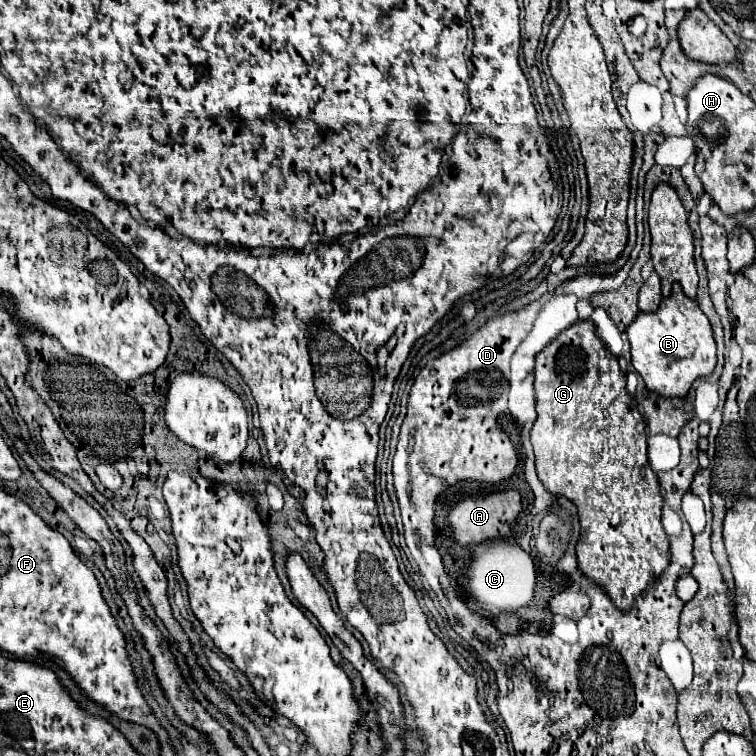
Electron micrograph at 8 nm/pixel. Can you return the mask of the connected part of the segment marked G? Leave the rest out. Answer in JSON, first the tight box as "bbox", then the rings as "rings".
{"bbox":[531,320,669,612],"rings":[[[583,320],[569,326],[537,354],[535,400],[537,420],[531,430],[531,442],[537,476],[547,492],[569,498],[579,510],[579,570],[605,588],[621,612],[627,612],[635,598],[669,566],[669,540],[661,526],[663,498],[659,482],[647,460],[647,430],[643,416],[625,390],[625,374],[621,372],[617,358],[595,336],[593,322]]]}

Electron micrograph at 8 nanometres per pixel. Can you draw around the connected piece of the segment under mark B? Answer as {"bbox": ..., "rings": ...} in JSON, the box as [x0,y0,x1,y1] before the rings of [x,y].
{"bbox":[627,284,717,398],"rings":[[[673,284],[671,296],[663,298],[657,312],[639,312],[639,316],[627,328],[627,336],[631,342],[635,370],[645,380],[645,386],[663,398],[687,396],[691,384],[697,378],[709,376],[717,364],[715,340],[709,320],[699,310],[697,302],[683,294],[681,284]]]}

